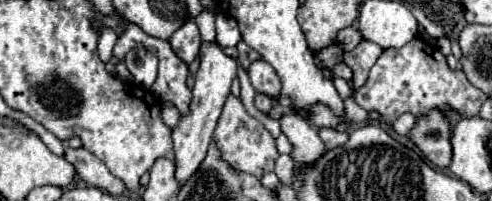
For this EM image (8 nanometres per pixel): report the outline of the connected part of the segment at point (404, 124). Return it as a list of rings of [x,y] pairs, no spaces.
[[[403,114],[403,116],[399,116],[397,122],[393,124],[393,130],[395,130],[397,134],[405,134],[405,136],[407,136],[407,134],[411,132],[411,128],[415,126],[415,120],[417,120],[417,118],[415,118],[413,114]]]

